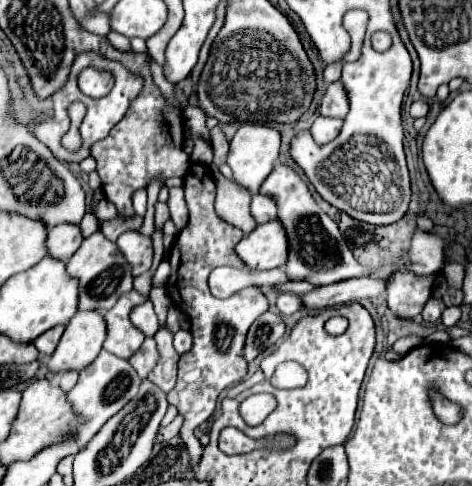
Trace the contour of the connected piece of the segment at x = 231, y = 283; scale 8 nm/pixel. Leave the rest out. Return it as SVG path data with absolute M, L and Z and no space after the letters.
M220 267L210 273L210 291L214 297L230 297L234 291L244 289L246 285L258 285L258 287L272 287L272 285L284 285L292 279L286 279L286 273L282 269L270 269L270 271L240 271L230 267Z

